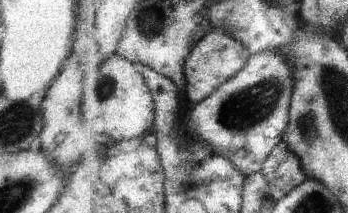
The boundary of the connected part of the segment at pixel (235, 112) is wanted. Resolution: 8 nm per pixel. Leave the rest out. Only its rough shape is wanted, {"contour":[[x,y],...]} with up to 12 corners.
{"contour":[[280,52],[191,110],[191,124],[247,176],[291,124],[296,68]]}

